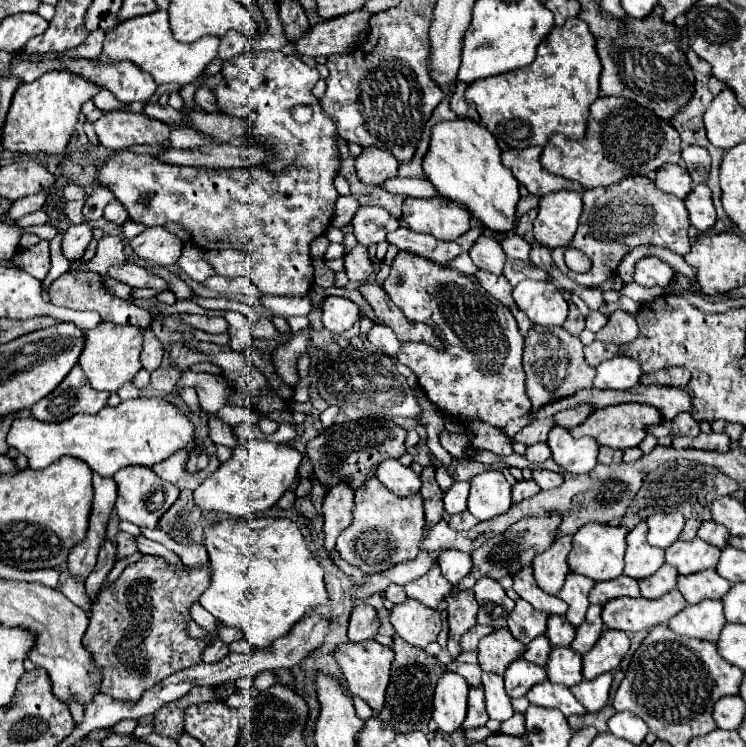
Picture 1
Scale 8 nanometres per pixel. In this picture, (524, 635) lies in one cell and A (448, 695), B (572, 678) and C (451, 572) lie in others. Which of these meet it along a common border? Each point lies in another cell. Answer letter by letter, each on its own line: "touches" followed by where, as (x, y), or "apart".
A: apart
B: apart
C: apart

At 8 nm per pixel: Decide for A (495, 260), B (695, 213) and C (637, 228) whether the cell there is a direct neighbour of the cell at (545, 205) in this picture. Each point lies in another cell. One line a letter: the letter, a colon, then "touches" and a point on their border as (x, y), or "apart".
A: apart
B: apart
C: touches (577, 227)

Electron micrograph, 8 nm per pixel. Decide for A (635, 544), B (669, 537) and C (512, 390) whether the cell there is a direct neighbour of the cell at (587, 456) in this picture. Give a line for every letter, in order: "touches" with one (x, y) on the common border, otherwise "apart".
A: apart
B: apart
C: apart

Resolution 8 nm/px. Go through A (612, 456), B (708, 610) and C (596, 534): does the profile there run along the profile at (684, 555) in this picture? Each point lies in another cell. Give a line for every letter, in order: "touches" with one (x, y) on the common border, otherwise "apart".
A: apart
B: apart
C: apart

